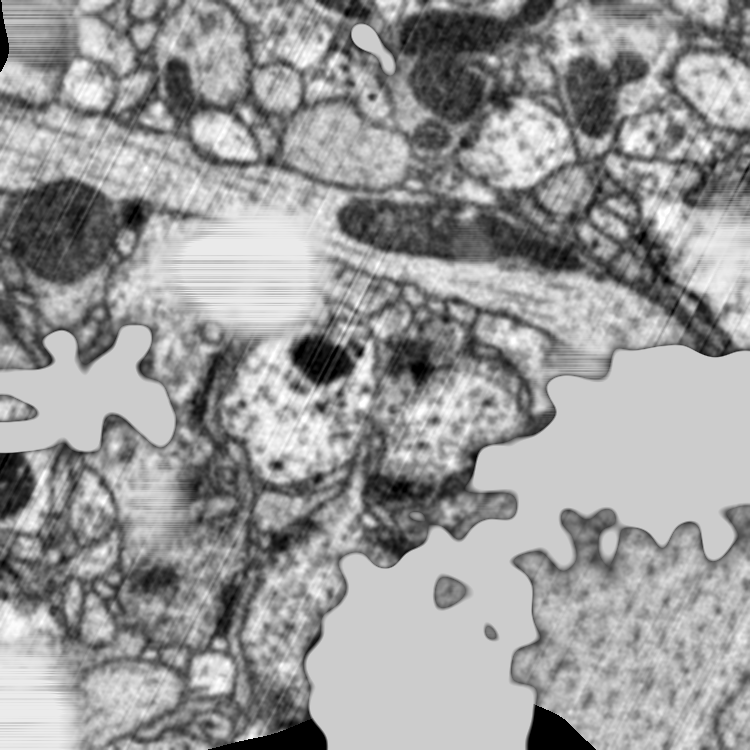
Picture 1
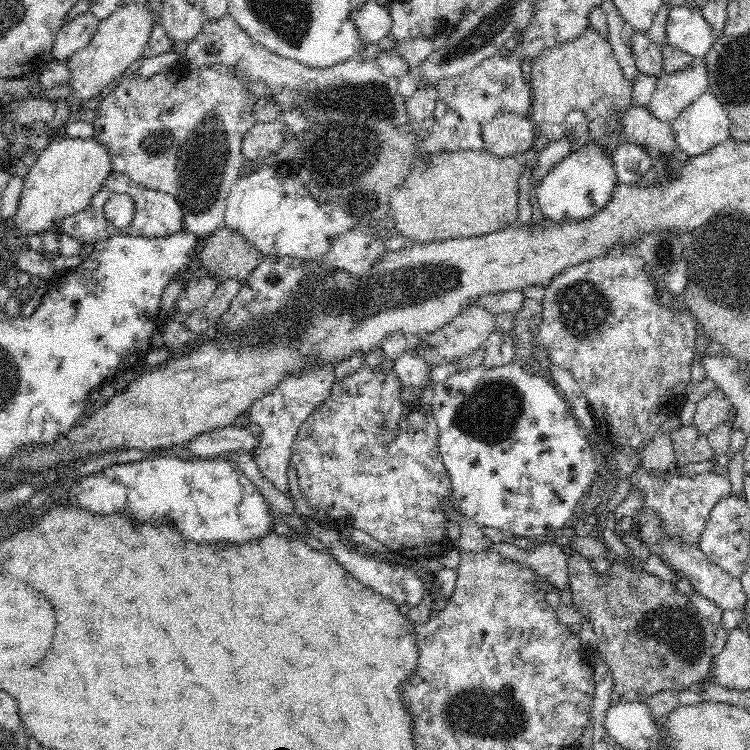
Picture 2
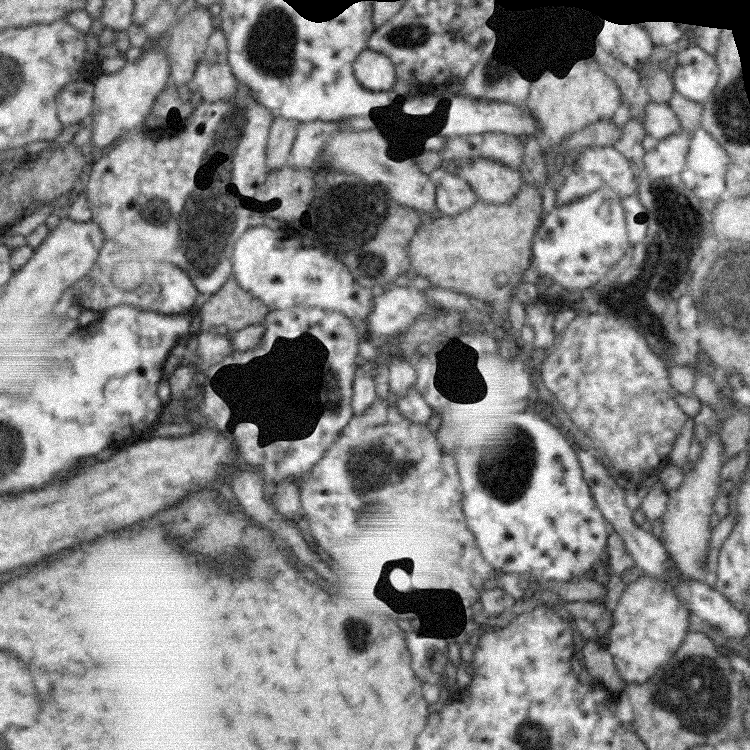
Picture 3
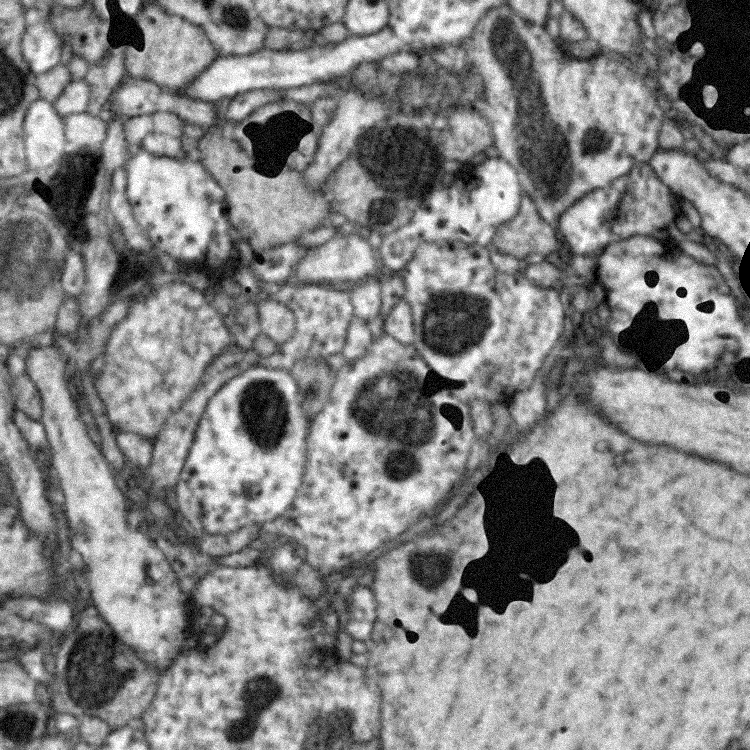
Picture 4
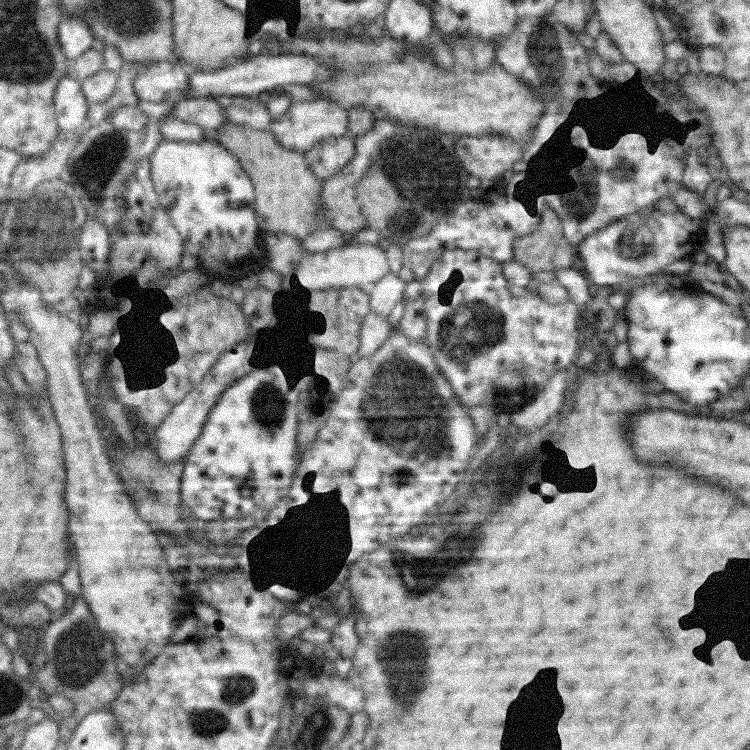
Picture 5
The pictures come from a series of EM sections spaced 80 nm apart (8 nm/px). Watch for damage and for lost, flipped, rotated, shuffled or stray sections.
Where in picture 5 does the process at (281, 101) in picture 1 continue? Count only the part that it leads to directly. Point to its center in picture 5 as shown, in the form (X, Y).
(306, 123)

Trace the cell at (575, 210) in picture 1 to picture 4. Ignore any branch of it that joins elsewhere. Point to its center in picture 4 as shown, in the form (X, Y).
(525, 234)

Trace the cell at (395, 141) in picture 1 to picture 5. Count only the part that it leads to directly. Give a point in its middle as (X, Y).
(288, 195)

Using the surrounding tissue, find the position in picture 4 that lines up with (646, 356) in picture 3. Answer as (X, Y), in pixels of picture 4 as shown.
(117, 323)

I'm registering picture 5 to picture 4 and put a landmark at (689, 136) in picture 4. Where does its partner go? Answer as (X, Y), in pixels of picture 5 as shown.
(717, 172)

